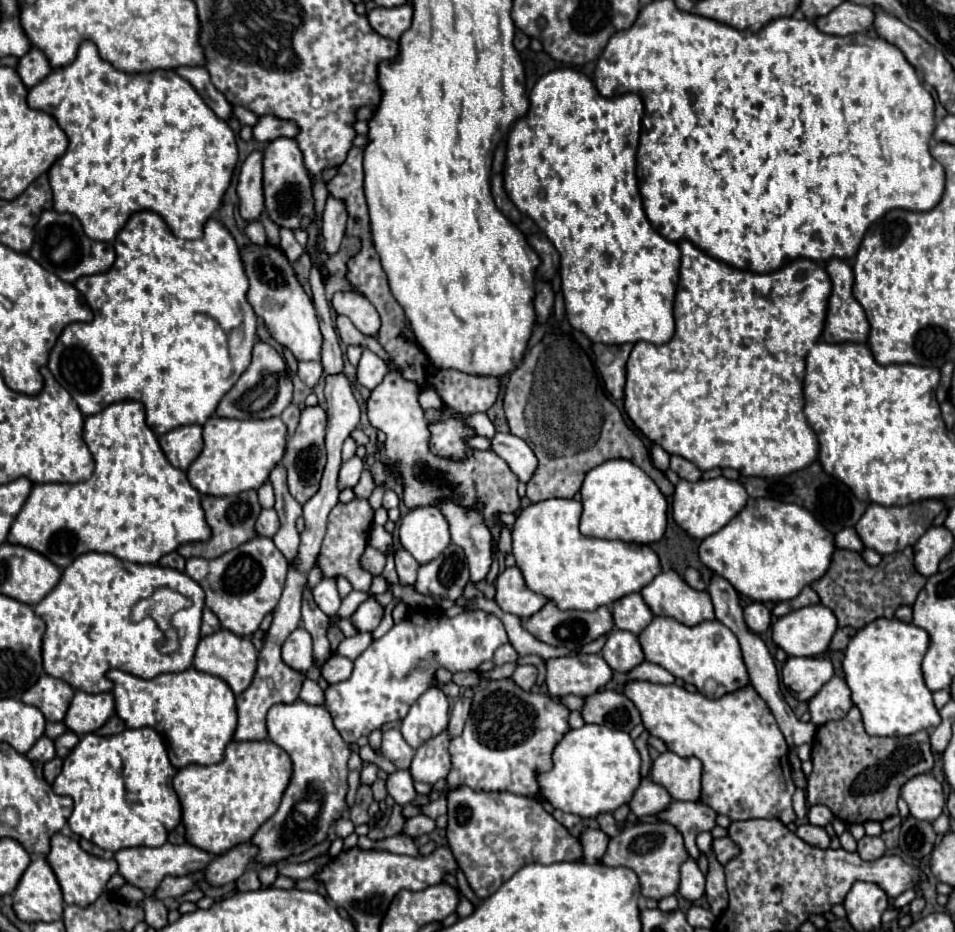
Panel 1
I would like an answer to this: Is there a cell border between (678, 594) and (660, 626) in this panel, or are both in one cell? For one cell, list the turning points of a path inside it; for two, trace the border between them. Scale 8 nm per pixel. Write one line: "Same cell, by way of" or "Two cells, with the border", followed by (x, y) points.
Two cells, with the border (655, 617), (667, 616), (675, 618), (686, 626), (695, 626), (700, 624), (700, 622), (715, 619)

